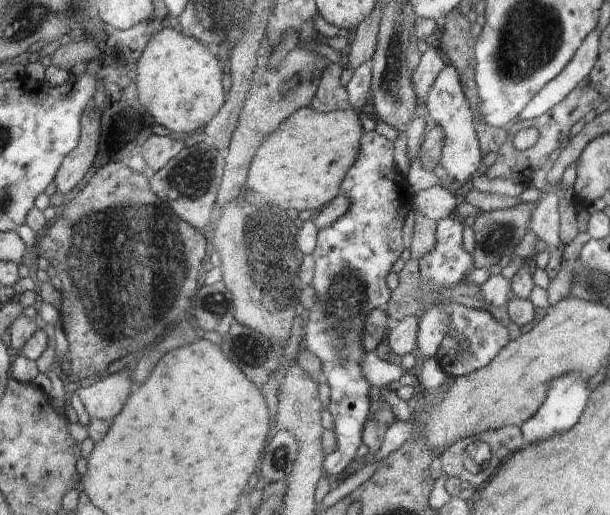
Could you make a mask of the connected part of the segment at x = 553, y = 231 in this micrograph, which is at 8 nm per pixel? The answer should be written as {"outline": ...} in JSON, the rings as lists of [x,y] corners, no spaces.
{"outline":[[[545,187],[541,198],[535,205],[534,216],[531,217],[530,230],[538,239],[547,243],[550,253],[548,268],[549,280],[556,279],[561,271],[561,263],[565,260],[565,243],[559,239],[559,205],[558,197],[553,189]]]}

